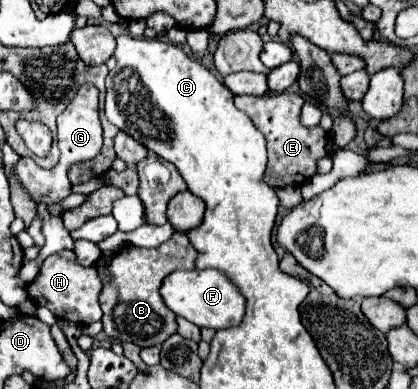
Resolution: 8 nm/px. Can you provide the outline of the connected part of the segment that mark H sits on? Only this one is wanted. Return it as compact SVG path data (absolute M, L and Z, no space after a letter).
M61 250L51 254L49 258L45 258L39 274L35 276L35 280L31 284L27 284L27 292L29 298L37 304L37 306L47 306L57 318L75 322L75 324L91 324L101 320L103 312L99 306L99 294L101 294L103 282L97 276L95 266L81 266L77 262L77 256L73 250Z

